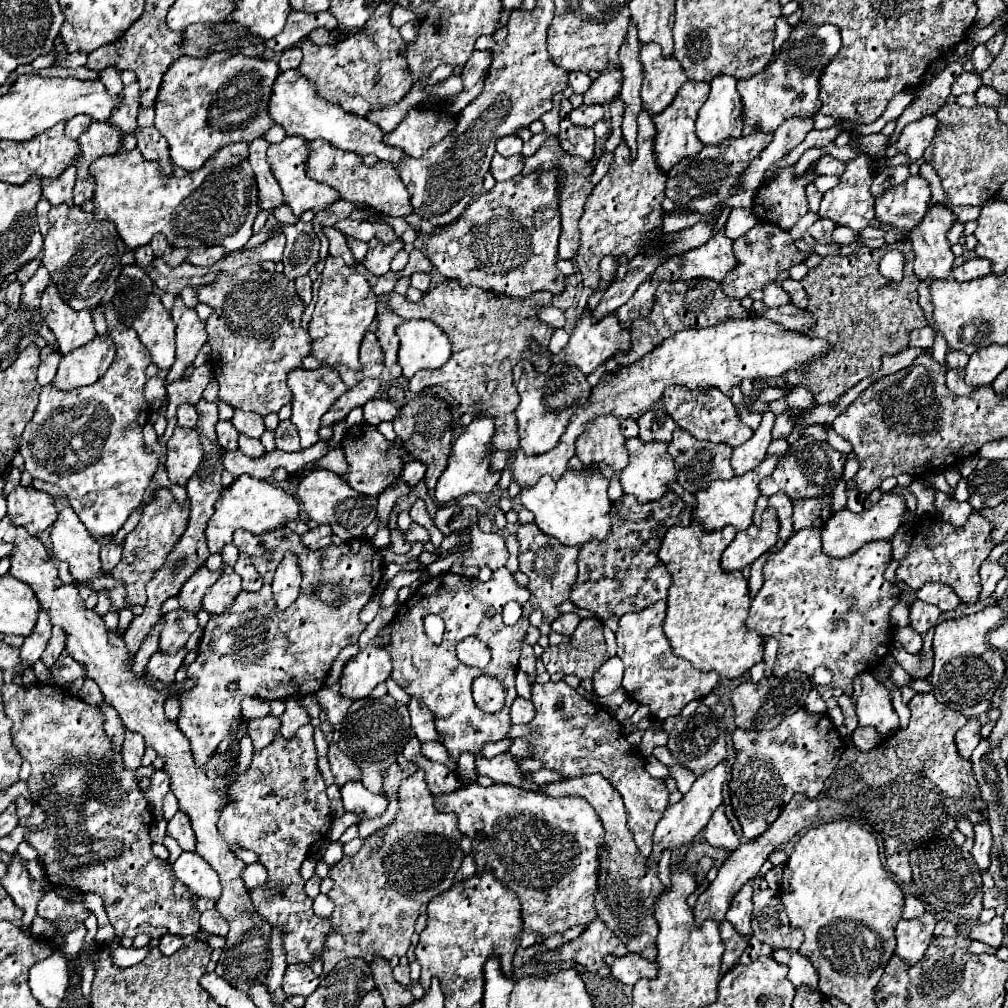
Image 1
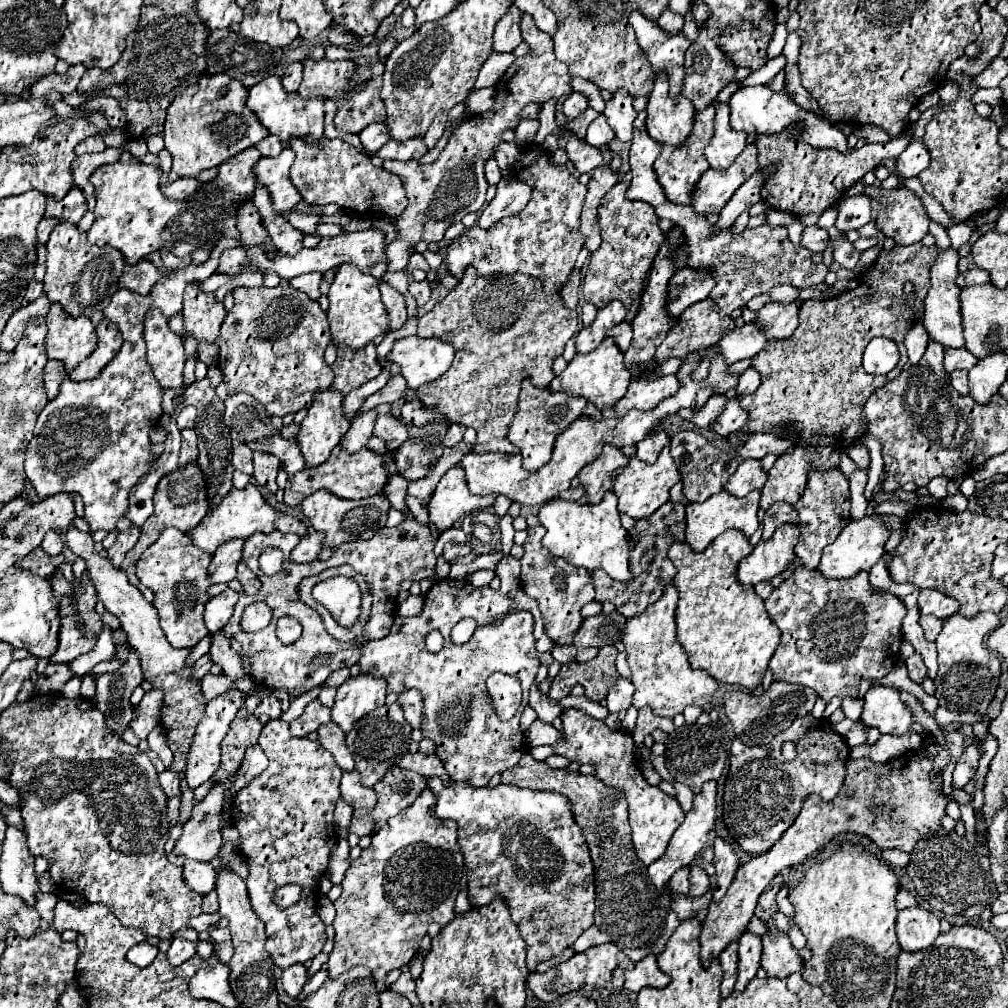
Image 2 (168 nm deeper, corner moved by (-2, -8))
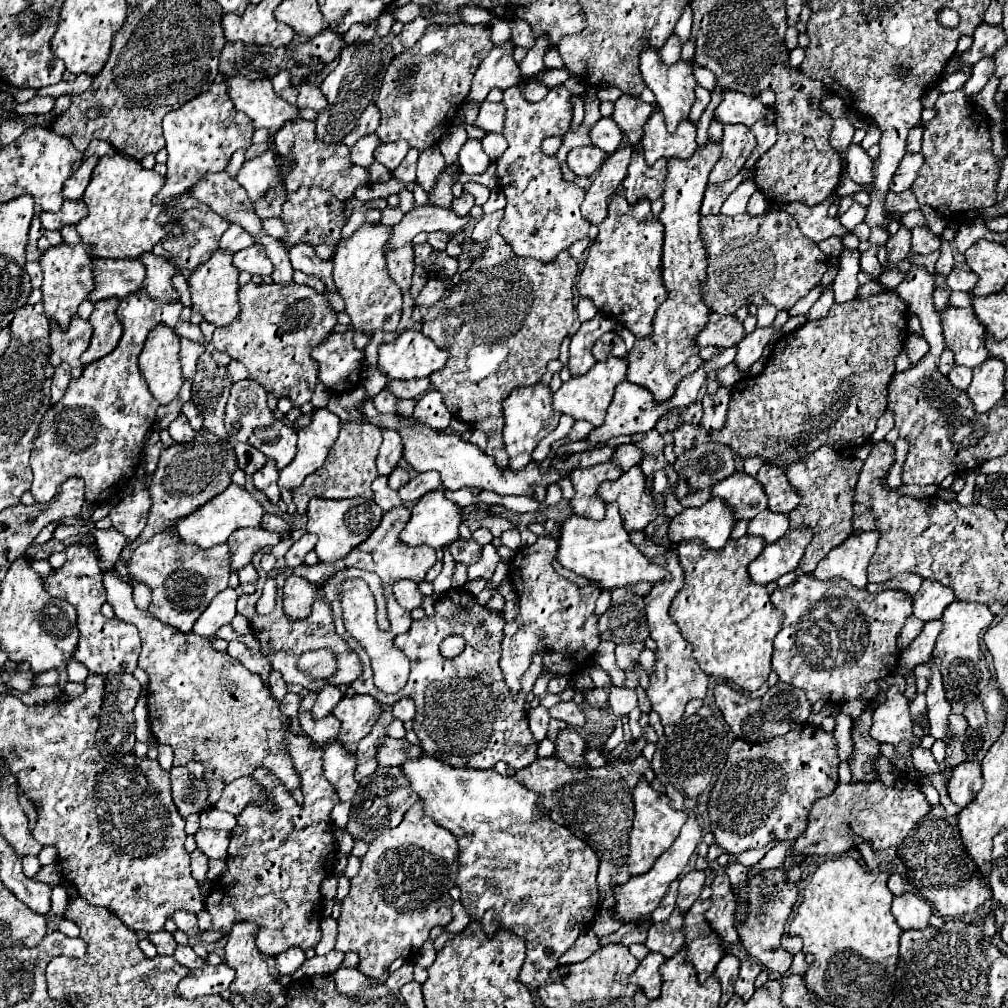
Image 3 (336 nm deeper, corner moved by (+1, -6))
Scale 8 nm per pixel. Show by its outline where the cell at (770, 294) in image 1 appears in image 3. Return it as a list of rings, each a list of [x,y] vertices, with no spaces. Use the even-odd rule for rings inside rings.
[[[768,303],[758,305],[758,309],[756,309],[756,319],[758,319],[758,325],[760,325],[760,327],[770,325],[770,323],[774,321],[776,313],[778,313],[778,309],[774,309],[774,305],[768,305]]]

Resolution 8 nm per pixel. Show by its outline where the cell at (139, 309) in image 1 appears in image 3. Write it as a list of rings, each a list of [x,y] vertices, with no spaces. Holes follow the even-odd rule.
[[[166,325],[150,331],[146,345],[140,353],[140,371],[158,403],[166,405],[176,399],[184,377],[178,361],[180,337]]]

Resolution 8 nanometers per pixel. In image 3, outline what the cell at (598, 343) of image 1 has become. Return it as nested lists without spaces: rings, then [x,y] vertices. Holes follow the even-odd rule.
[[[626,359],[598,361],[598,363],[594,363],[594,367],[586,375],[572,375],[566,383],[562,383],[562,387],[552,397],[554,409],[558,413],[570,415],[574,419],[586,419],[594,427],[598,427],[604,421],[604,415],[606,415],[606,409],[612,401],[616,385],[622,383],[624,379],[626,379]]]

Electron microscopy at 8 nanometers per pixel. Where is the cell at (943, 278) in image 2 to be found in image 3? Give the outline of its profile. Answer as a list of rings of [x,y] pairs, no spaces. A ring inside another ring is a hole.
[[[946,307],[938,311],[938,315],[942,321],[946,347],[954,353],[958,365],[976,367],[978,363],[988,359],[988,351],[984,347],[984,327],[980,325],[972,309]]]

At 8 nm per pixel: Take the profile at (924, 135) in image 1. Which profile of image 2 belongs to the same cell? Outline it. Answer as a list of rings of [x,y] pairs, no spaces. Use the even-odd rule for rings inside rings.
[[[913,141],[899,155],[895,175],[901,177],[901,179],[911,179],[911,177],[917,177],[925,167],[929,167],[929,151],[925,149],[923,143]]]

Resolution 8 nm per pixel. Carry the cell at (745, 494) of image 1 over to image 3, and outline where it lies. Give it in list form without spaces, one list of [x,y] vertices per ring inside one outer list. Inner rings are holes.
[[[710,499],[702,507],[684,509],[678,517],[674,517],[668,527],[668,537],[676,545],[700,539],[706,547],[720,549],[730,539],[734,525],[730,507],[726,507],[720,499]]]

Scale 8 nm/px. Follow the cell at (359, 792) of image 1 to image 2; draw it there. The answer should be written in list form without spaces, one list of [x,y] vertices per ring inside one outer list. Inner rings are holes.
[[[343,771],[341,777],[341,797],[353,807],[353,809],[369,809],[373,801],[377,801],[375,793],[371,787],[363,787],[359,783],[359,773],[353,771]]]

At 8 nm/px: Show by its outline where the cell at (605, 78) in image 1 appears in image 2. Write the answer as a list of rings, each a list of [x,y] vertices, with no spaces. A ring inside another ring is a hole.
[[[619,89],[613,99],[607,101],[603,115],[607,117],[619,141],[629,143],[633,139],[633,121],[637,117],[637,111],[633,109],[633,97],[625,89]]]

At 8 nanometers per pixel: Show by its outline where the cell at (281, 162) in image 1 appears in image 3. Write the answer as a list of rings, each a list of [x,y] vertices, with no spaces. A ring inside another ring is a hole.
[[[274,149],[264,151],[262,155],[244,161],[240,173],[236,175],[236,181],[246,189],[248,197],[256,203],[266,191],[278,187],[280,183],[280,167],[276,163],[276,153]]]

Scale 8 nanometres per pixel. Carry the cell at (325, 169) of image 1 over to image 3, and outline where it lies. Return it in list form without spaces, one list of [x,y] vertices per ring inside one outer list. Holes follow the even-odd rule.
[[[300,119],[286,123],[274,135],[274,151],[288,167],[288,173],[284,177],[284,187],[288,193],[298,191],[298,187],[318,187],[344,201],[350,199],[358,187],[370,185],[368,169],[358,167],[350,161],[350,147],[346,147],[344,143],[327,143],[318,139],[310,121]]]

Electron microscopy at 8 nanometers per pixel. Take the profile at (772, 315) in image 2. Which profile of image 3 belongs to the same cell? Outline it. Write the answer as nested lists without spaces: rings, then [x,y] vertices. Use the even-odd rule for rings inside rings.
[[[768,325],[768,327],[756,327],[752,333],[748,333],[742,339],[742,343],[738,343],[738,355],[734,359],[734,363],[738,365],[738,369],[746,373],[750,369],[750,365],[760,359],[762,349],[766,345],[774,343],[782,333],[784,333],[782,329],[776,329],[772,325]]]

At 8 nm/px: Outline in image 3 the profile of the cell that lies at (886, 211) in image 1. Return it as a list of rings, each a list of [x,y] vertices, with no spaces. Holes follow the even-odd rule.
[[[900,225],[898,233],[886,241],[886,251],[888,251],[890,263],[898,263],[898,261],[906,259],[906,255],[910,253],[910,235],[912,235],[910,229]]]

